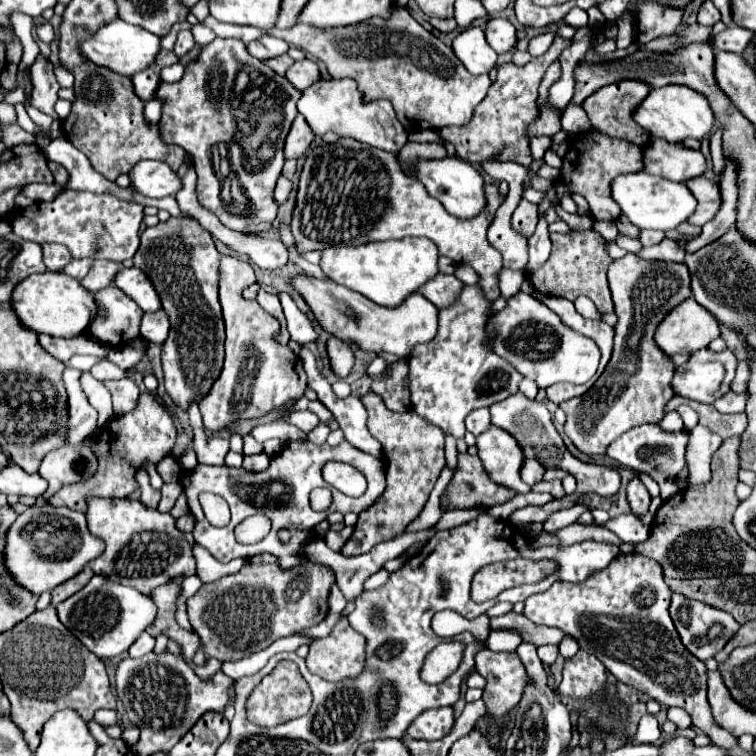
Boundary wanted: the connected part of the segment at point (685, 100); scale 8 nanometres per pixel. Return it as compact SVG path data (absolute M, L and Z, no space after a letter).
M667 85L667 87L653 89L647 95L645 103L637 107L637 111L633 113L633 119L637 125L647 129L653 137L661 137L669 143L679 143L685 137L703 139L711 131L713 121L715 121L713 111L707 103L707 97L685 85Z

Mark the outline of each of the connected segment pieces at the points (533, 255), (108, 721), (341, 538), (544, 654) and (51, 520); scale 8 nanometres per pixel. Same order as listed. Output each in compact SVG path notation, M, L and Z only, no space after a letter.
M539 215L539 225L533 237L529 237L529 263L527 263L527 273L537 271L543 267L543 263L549 259L551 253L551 241L549 241L549 231L547 231L547 221L543 215Z
M100 709L96 711L93 719L95 719L99 725L103 725L103 727L109 727L116 724L116 712L112 710Z
M345 527L343 531L329 531L325 535L325 543L333 549L333 551L341 551L343 545L349 541L349 535L353 533L353 527Z
M545 645L545 647L539 647L539 659L545 663L545 665L553 665L555 659L559 655L559 647L555 645Z
M35 503L27 511L23 511L13 527L9 529L9 543L5 547L5 565L9 567L9 573L15 575L19 583L23 583L25 589L41 595L45 591L53 591L57 585L65 583L67 579L81 573L81 569L95 557L99 557L105 551L105 543L97 539L95 535L89 535L85 515L79 511L71 511L65 507L53 507L51 503Z

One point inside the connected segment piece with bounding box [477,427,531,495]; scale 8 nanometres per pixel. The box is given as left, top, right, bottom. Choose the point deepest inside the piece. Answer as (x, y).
(498, 450)

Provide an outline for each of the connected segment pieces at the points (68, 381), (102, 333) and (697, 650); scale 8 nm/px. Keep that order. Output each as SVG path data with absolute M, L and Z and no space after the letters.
M71 367L63 371L63 383L69 393L69 443L81 441L97 425L97 411L87 401L87 395L79 381L81 373L83 371Z
M109 285L95 293L95 301L107 311L105 317L95 317L89 325L89 331L97 341L109 347L123 347L139 337L143 311L131 297L115 285Z
M673 593L673 597L671 597L671 619L681 635L683 645L703 661L715 657L739 629L739 623L729 613L725 613L717 607L709 607L707 603L701 603L695 599L687 599L679 593Z

